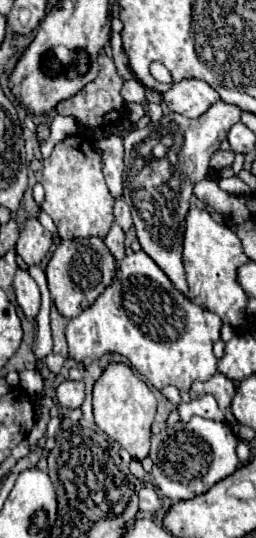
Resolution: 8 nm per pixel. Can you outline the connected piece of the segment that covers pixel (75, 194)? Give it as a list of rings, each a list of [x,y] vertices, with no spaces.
[[[74,136],[58,142],[50,158],[44,160],[42,184],[46,190],[46,200],[42,208],[54,220],[62,240],[88,236],[104,238],[108,234],[108,228],[114,220],[110,210],[114,206],[114,198],[110,196],[108,186],[104,182],[100,154],[88,142],[78,140]]]

